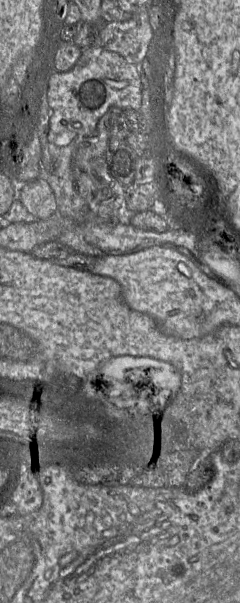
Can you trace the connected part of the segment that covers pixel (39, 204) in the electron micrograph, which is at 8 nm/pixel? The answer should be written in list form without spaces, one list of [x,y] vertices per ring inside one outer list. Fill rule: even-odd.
[[[37,178],[20,186],[20,201],[38,219],[48,219],[57,211],[54,192],[49,183]]]

